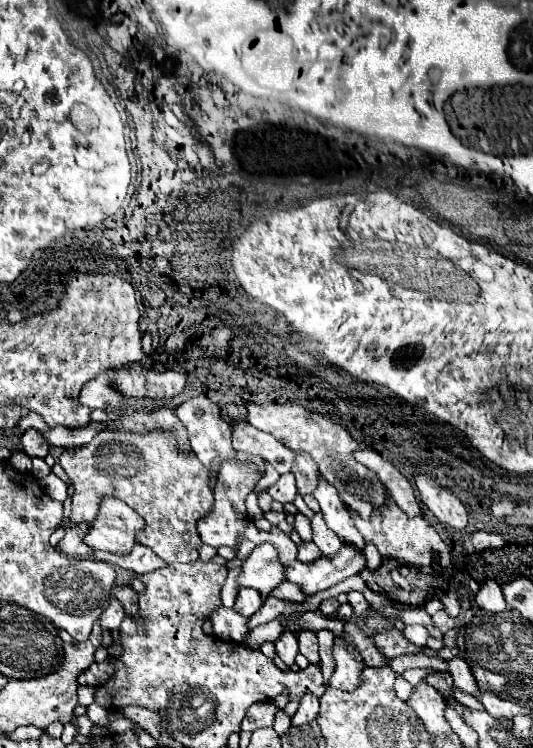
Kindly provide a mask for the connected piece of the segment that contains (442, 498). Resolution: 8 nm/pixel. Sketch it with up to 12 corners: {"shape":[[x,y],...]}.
{"shape":[[416,474],[420,500],[440,522],[466,528],[466,508],[452,490]]}

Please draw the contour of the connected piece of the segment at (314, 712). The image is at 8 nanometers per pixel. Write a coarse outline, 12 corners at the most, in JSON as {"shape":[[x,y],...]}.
{"shape":[[302,696],[292,726],[302,726],[318,716],[318,698]]}

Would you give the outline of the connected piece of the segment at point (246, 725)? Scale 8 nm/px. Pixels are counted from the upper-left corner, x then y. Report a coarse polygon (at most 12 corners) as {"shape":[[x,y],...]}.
{"shape":[[268,700],[256,702],[242,720],[244,732],[272,726],[276,706]]}

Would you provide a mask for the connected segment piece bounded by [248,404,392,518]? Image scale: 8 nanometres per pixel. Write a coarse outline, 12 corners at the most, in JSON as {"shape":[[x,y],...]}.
{"shape":[[248,404],[248,422],[314,458],[350,510],[392,496],[350,432],[298,404]]}

